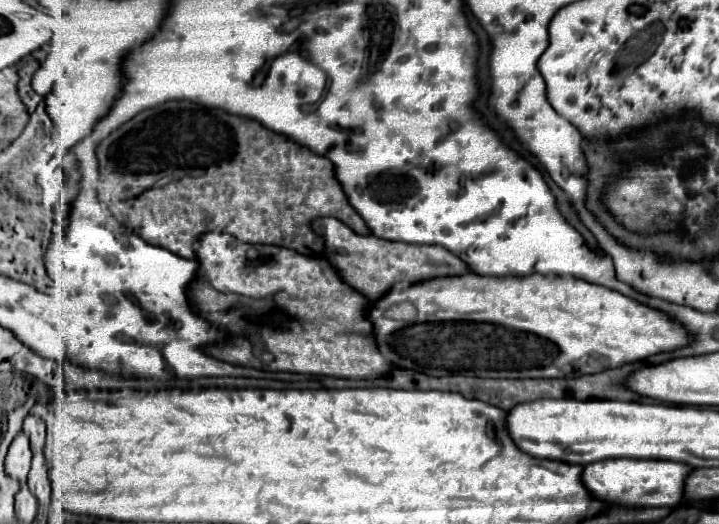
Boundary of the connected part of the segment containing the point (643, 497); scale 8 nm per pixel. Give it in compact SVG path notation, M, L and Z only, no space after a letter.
M603 459L583 467L581 481L593 499L625 507L675 507L683 497L683 483L691 467L663 459Z

